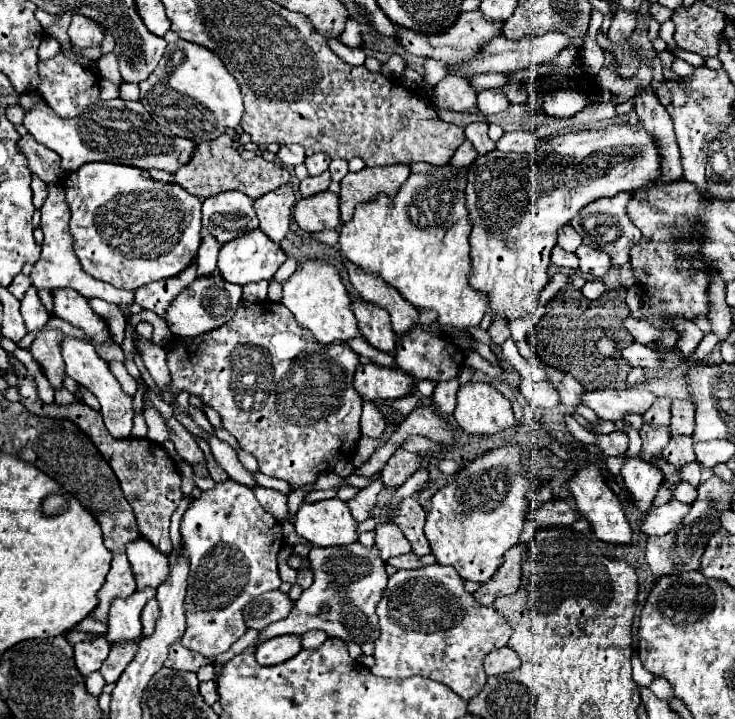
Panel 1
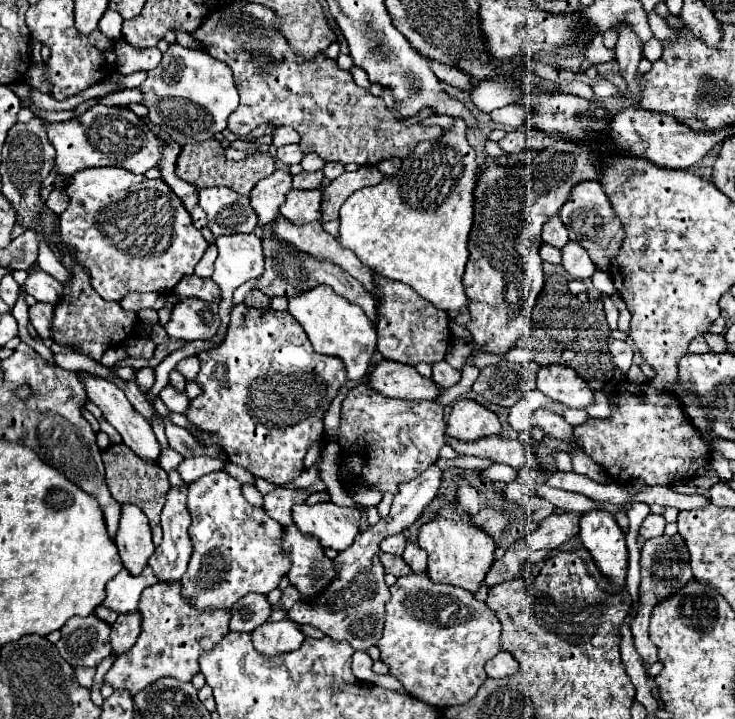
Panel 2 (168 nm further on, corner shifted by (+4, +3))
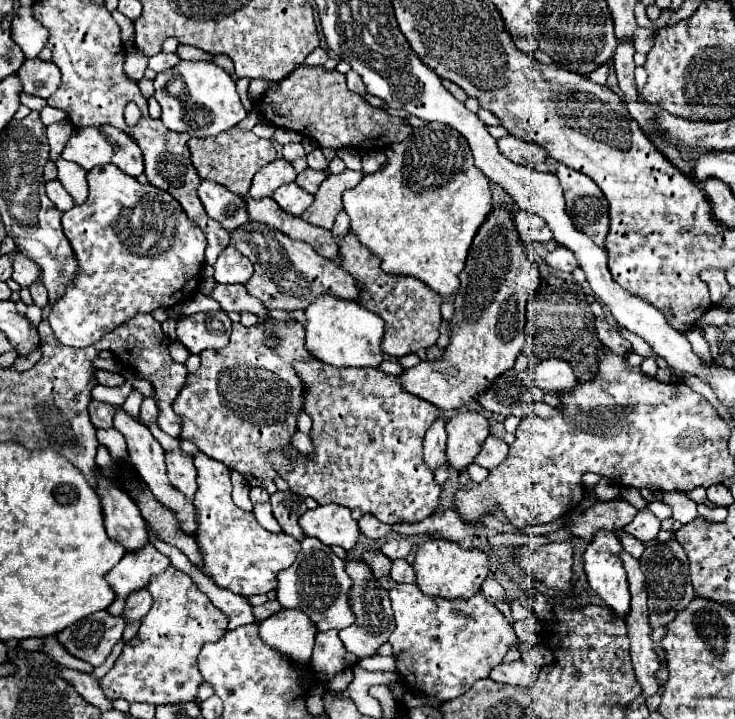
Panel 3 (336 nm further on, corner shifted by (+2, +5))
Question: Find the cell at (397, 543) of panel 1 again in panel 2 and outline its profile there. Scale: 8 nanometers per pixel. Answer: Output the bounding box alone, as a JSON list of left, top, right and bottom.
[381,533,405,555]

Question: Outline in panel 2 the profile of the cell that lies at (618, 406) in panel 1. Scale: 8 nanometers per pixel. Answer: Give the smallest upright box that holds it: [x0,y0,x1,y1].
[537,365,595,409]

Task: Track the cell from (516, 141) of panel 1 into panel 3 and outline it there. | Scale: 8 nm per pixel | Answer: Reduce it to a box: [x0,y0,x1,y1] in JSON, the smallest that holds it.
[497,135,547,169]

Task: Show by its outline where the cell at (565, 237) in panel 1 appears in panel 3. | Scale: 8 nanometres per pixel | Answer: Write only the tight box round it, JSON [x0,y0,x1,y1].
[513,211,553,243]

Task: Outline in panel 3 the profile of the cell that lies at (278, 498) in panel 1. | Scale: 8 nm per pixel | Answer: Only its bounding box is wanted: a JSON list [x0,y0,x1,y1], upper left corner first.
[271,491,307,541]

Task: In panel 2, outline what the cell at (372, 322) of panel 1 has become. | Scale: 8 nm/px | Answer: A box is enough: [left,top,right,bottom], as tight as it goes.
[255,237,377,325]

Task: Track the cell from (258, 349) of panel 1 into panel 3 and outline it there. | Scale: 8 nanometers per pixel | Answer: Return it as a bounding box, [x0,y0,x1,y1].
[173,321,313,493]

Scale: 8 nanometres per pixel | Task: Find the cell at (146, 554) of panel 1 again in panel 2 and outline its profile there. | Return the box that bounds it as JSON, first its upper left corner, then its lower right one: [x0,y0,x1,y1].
[115,505,155,575]

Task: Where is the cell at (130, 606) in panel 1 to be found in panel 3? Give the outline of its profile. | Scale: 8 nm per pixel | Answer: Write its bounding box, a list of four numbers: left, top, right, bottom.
[107,545,169,597]

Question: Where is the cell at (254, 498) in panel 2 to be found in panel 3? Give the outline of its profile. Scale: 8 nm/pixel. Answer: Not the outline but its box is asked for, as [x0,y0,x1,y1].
[253,503,283,533]

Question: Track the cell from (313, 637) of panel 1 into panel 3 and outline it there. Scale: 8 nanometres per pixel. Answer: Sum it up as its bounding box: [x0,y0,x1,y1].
[277,537,355,631]

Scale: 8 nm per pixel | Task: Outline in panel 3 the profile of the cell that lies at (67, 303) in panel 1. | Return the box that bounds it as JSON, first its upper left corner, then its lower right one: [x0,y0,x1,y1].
[11,253,39,287]

